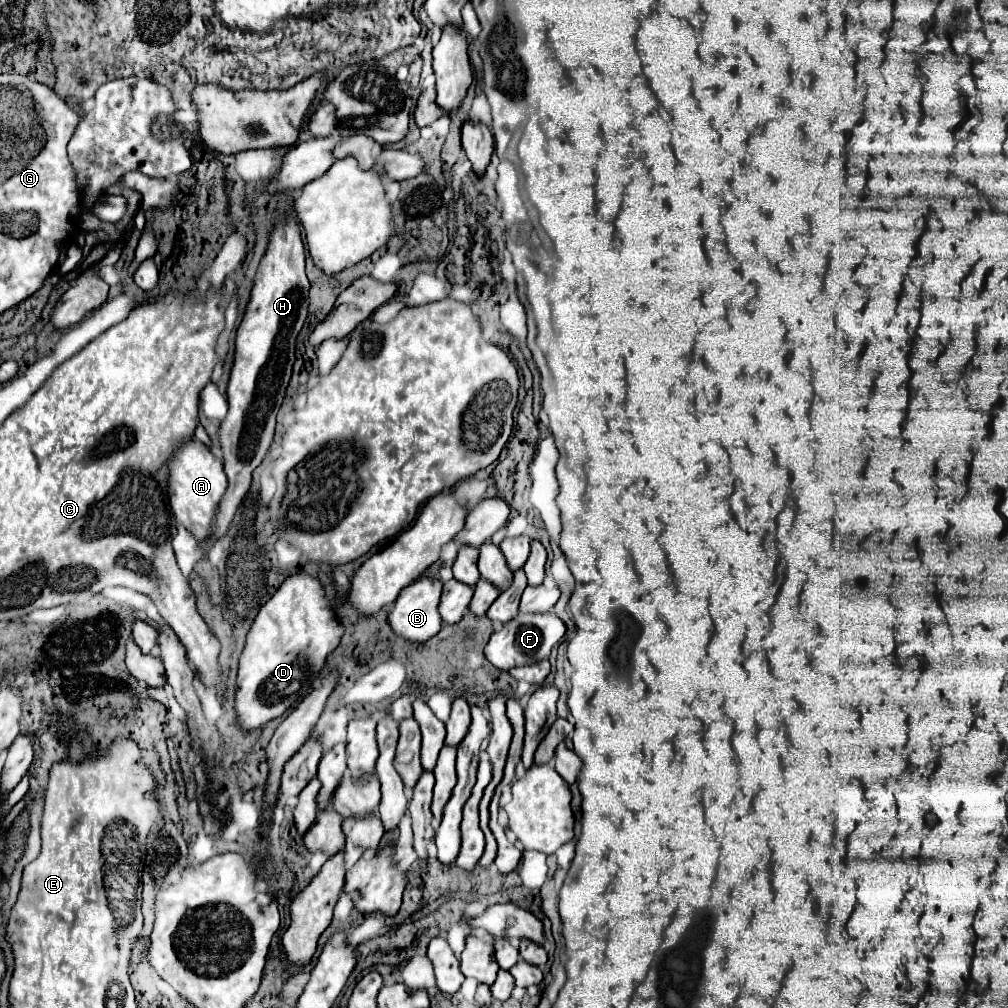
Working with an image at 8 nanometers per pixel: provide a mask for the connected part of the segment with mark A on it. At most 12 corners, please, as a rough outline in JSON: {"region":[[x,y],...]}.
{"region":[[198,441],[170,461],[176,519],[206,543],[228,489],[222,463]]}

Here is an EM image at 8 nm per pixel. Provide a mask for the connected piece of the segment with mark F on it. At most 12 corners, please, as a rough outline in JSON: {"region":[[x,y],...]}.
{"region":[[518,613],[484,653],[510,671],[546,659],[566,625],[550,613]]}

